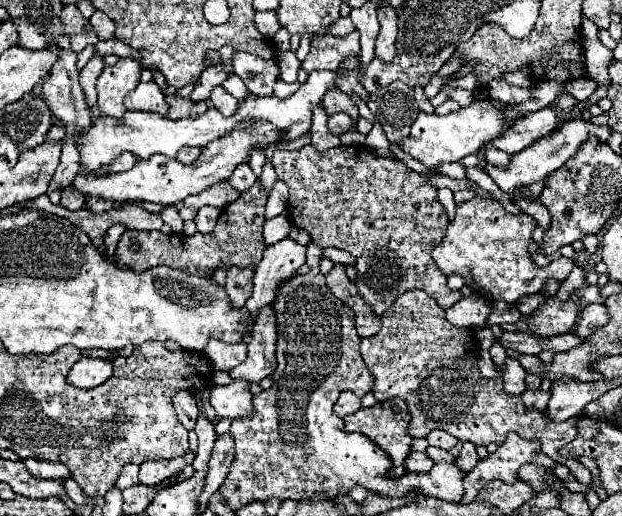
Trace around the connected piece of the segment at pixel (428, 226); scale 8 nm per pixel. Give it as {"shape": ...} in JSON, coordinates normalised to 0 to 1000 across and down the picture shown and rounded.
{"shape":[[[490,281],[481,293],[442,293],[436,312],[445,343],[465,362],[465,421],[471,436],[490,444],[506,475],[542,479],[571,498],[571,521],[577,525],[571,552],[606,614],[613,614],[638,576],[664,560],[683,564],[712,599],[722,599],[741,579],[738,564],[719,556],[719,537],[693,502],[696,471],[706,467],[719,436],[719,413],[699,382],[699,362],[674,335],[661,331],[648,312],[609,304],[587,281],[545,281],[519,297]]]}

